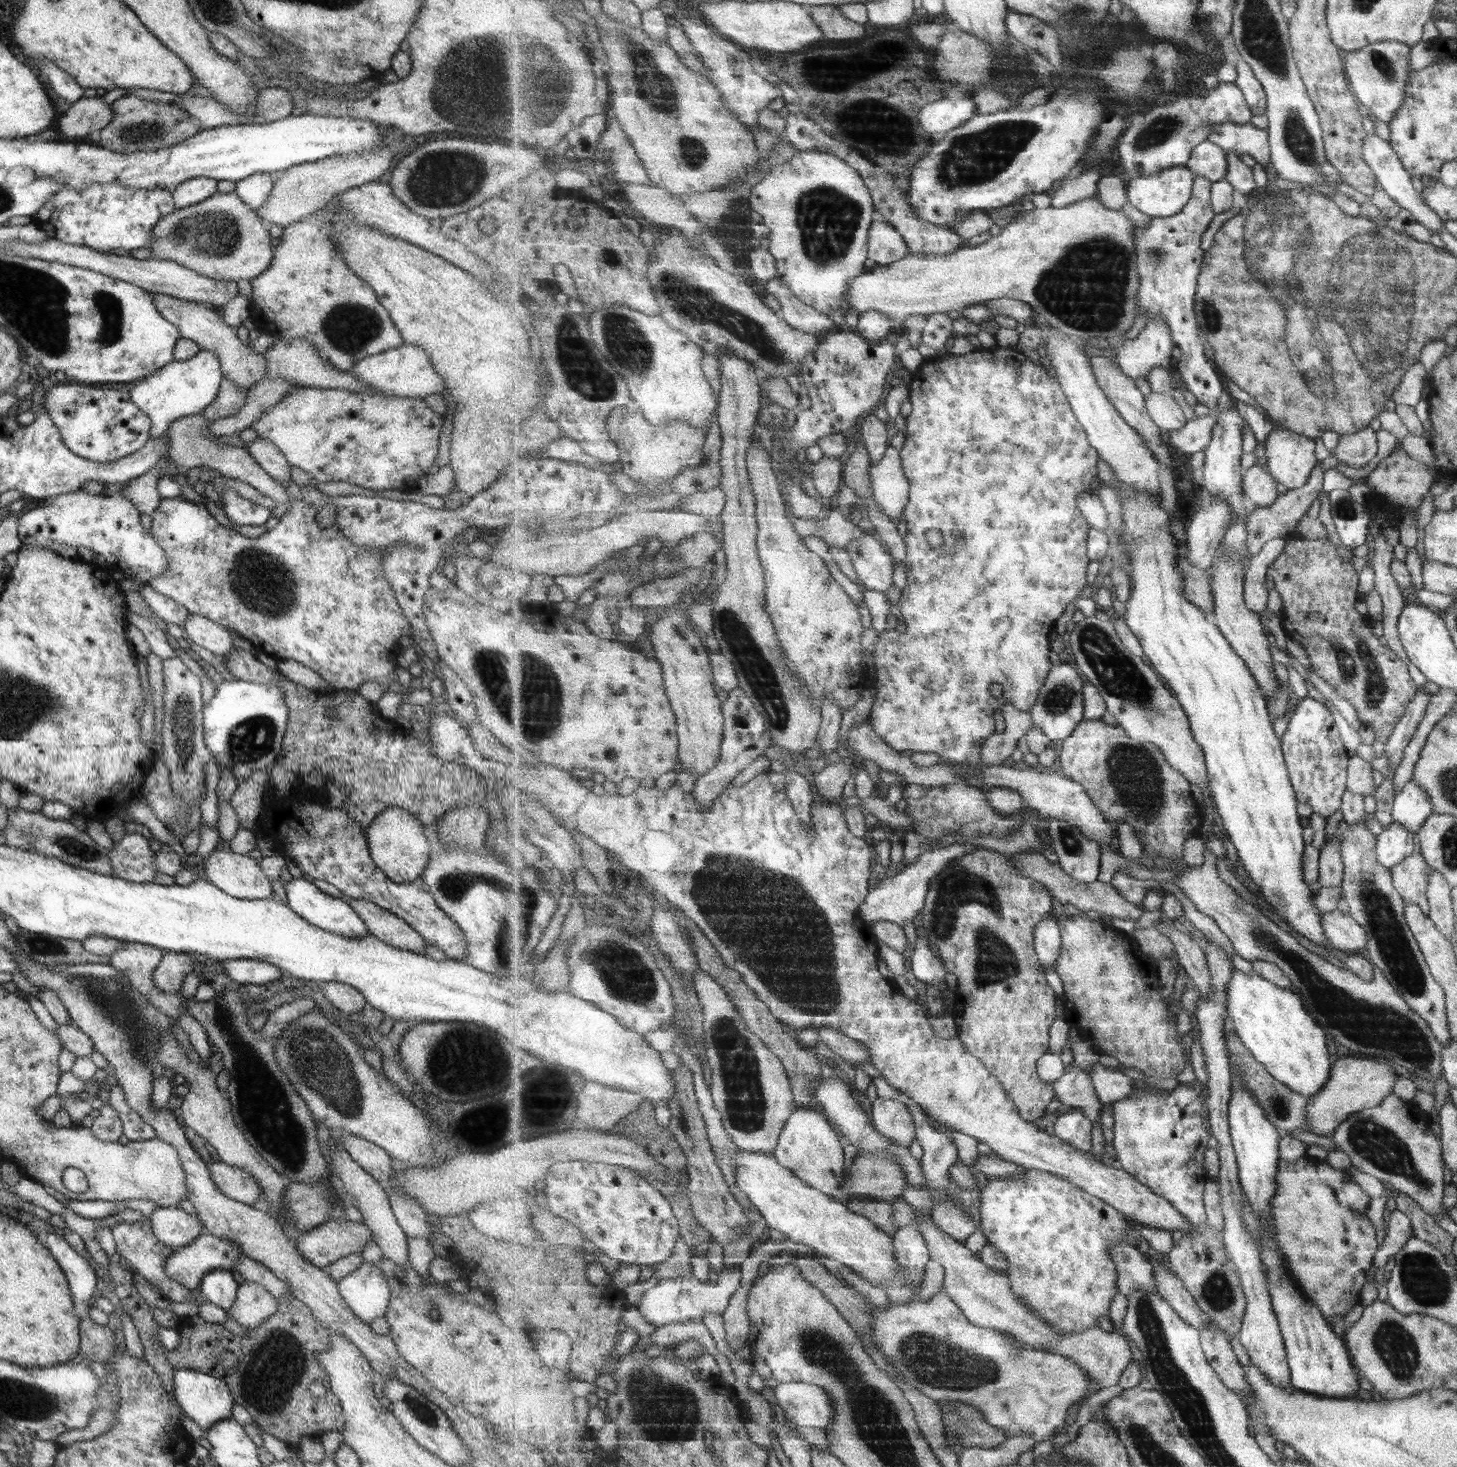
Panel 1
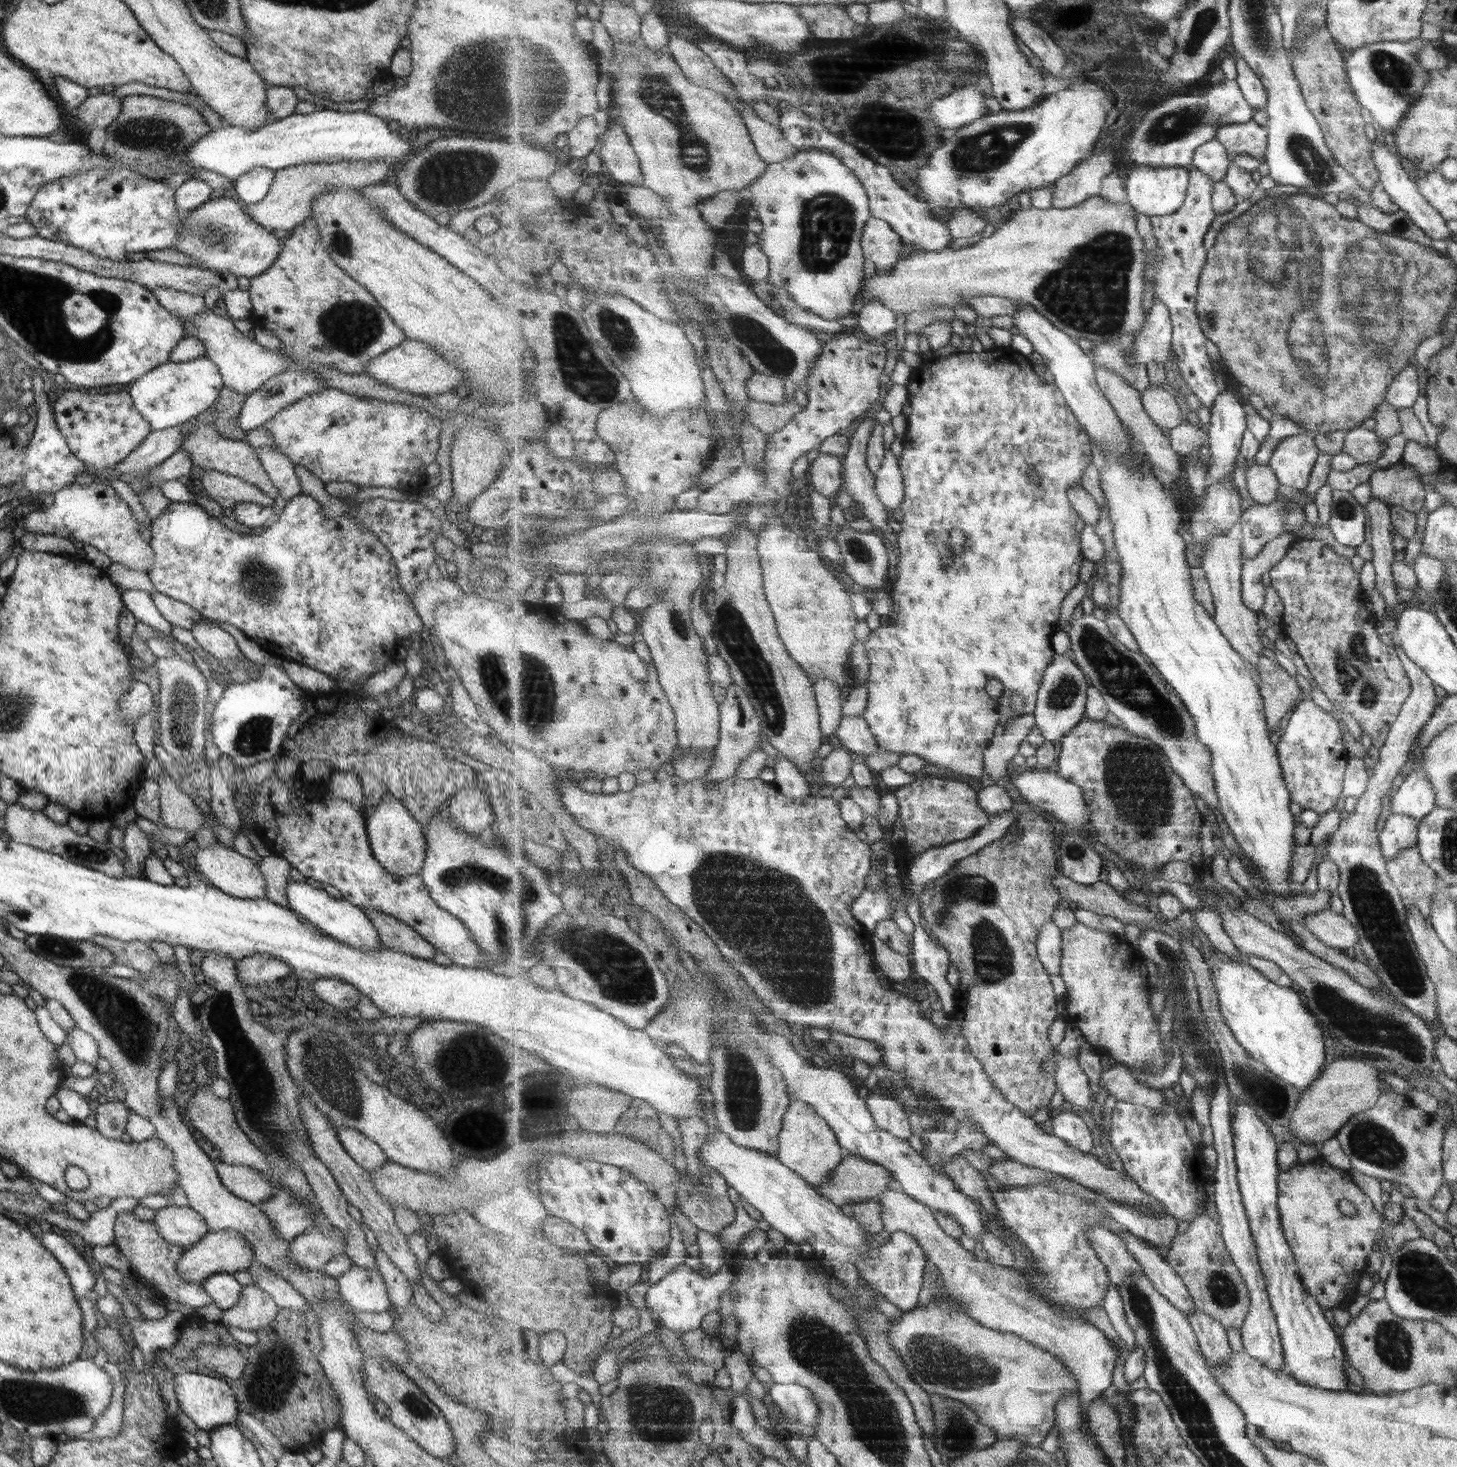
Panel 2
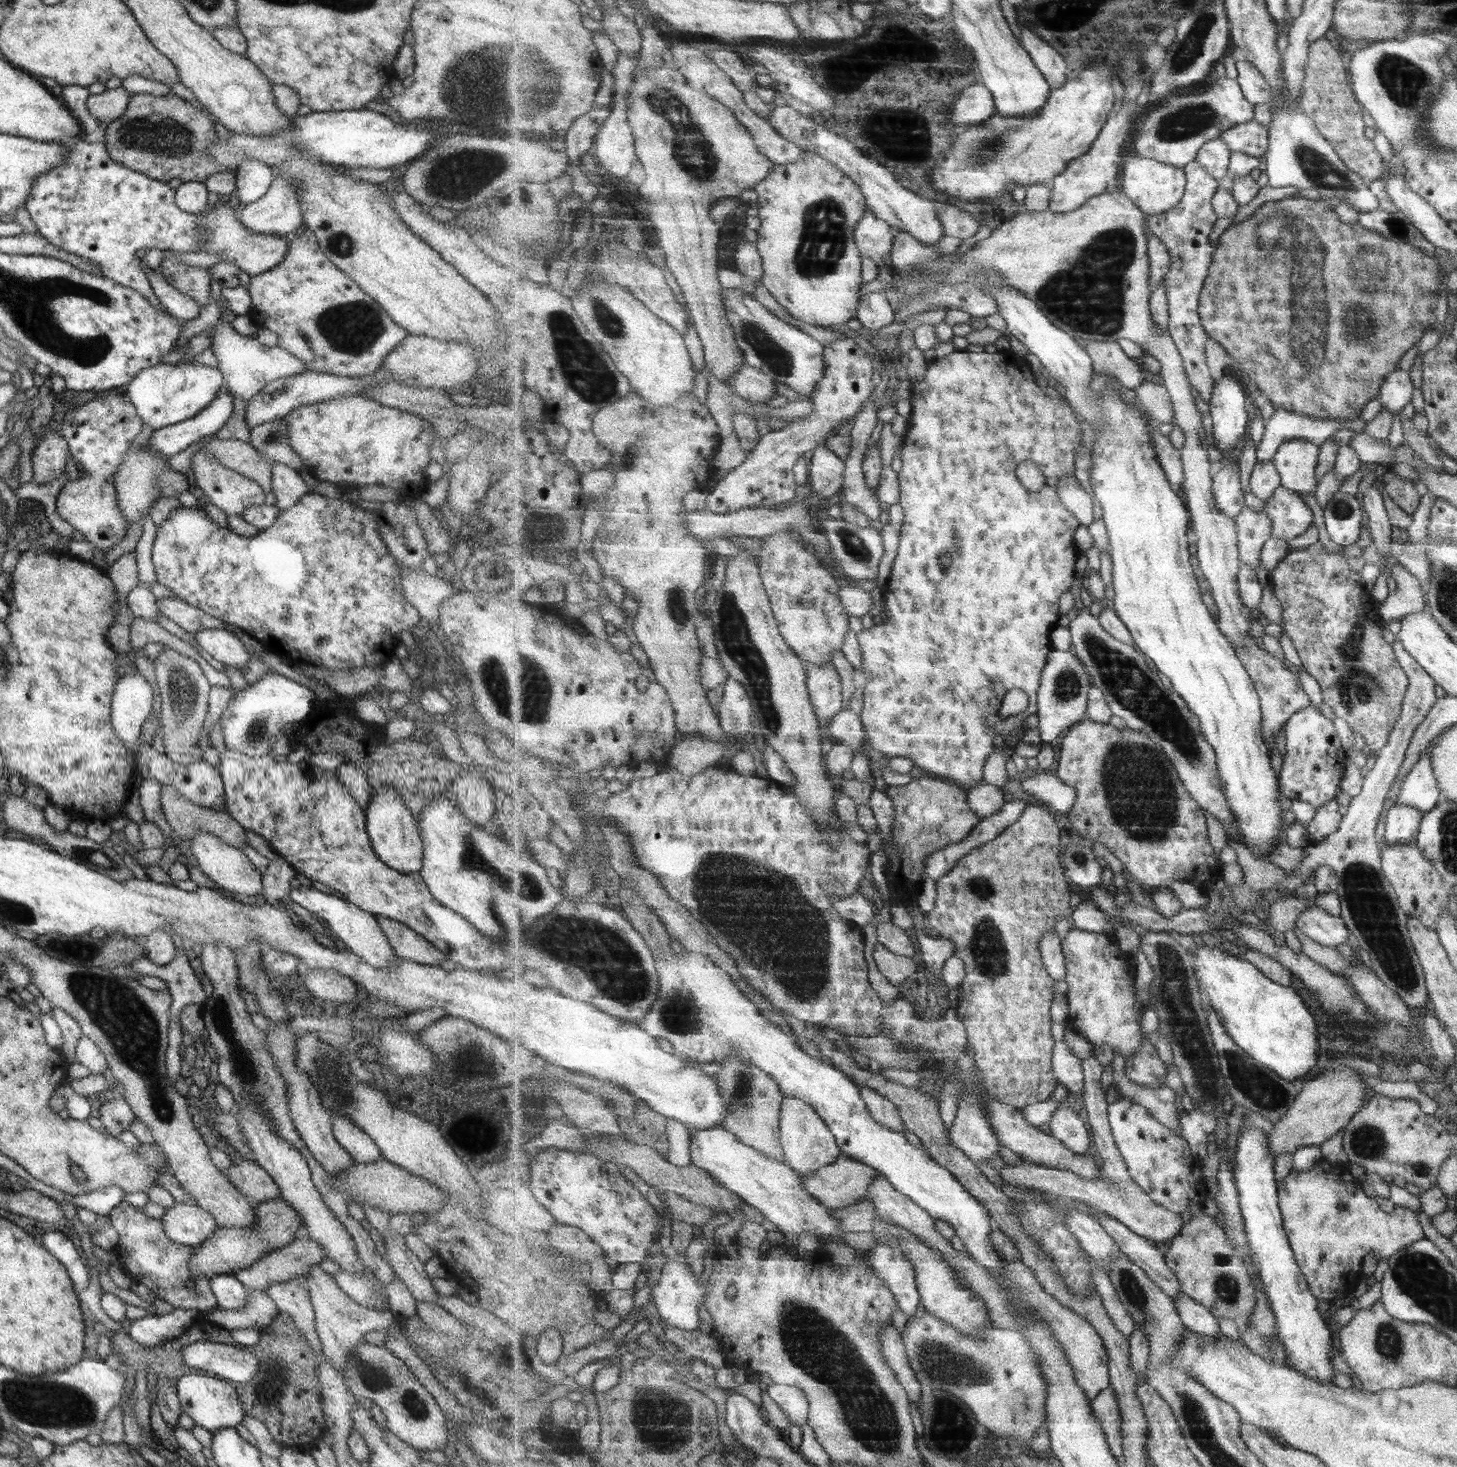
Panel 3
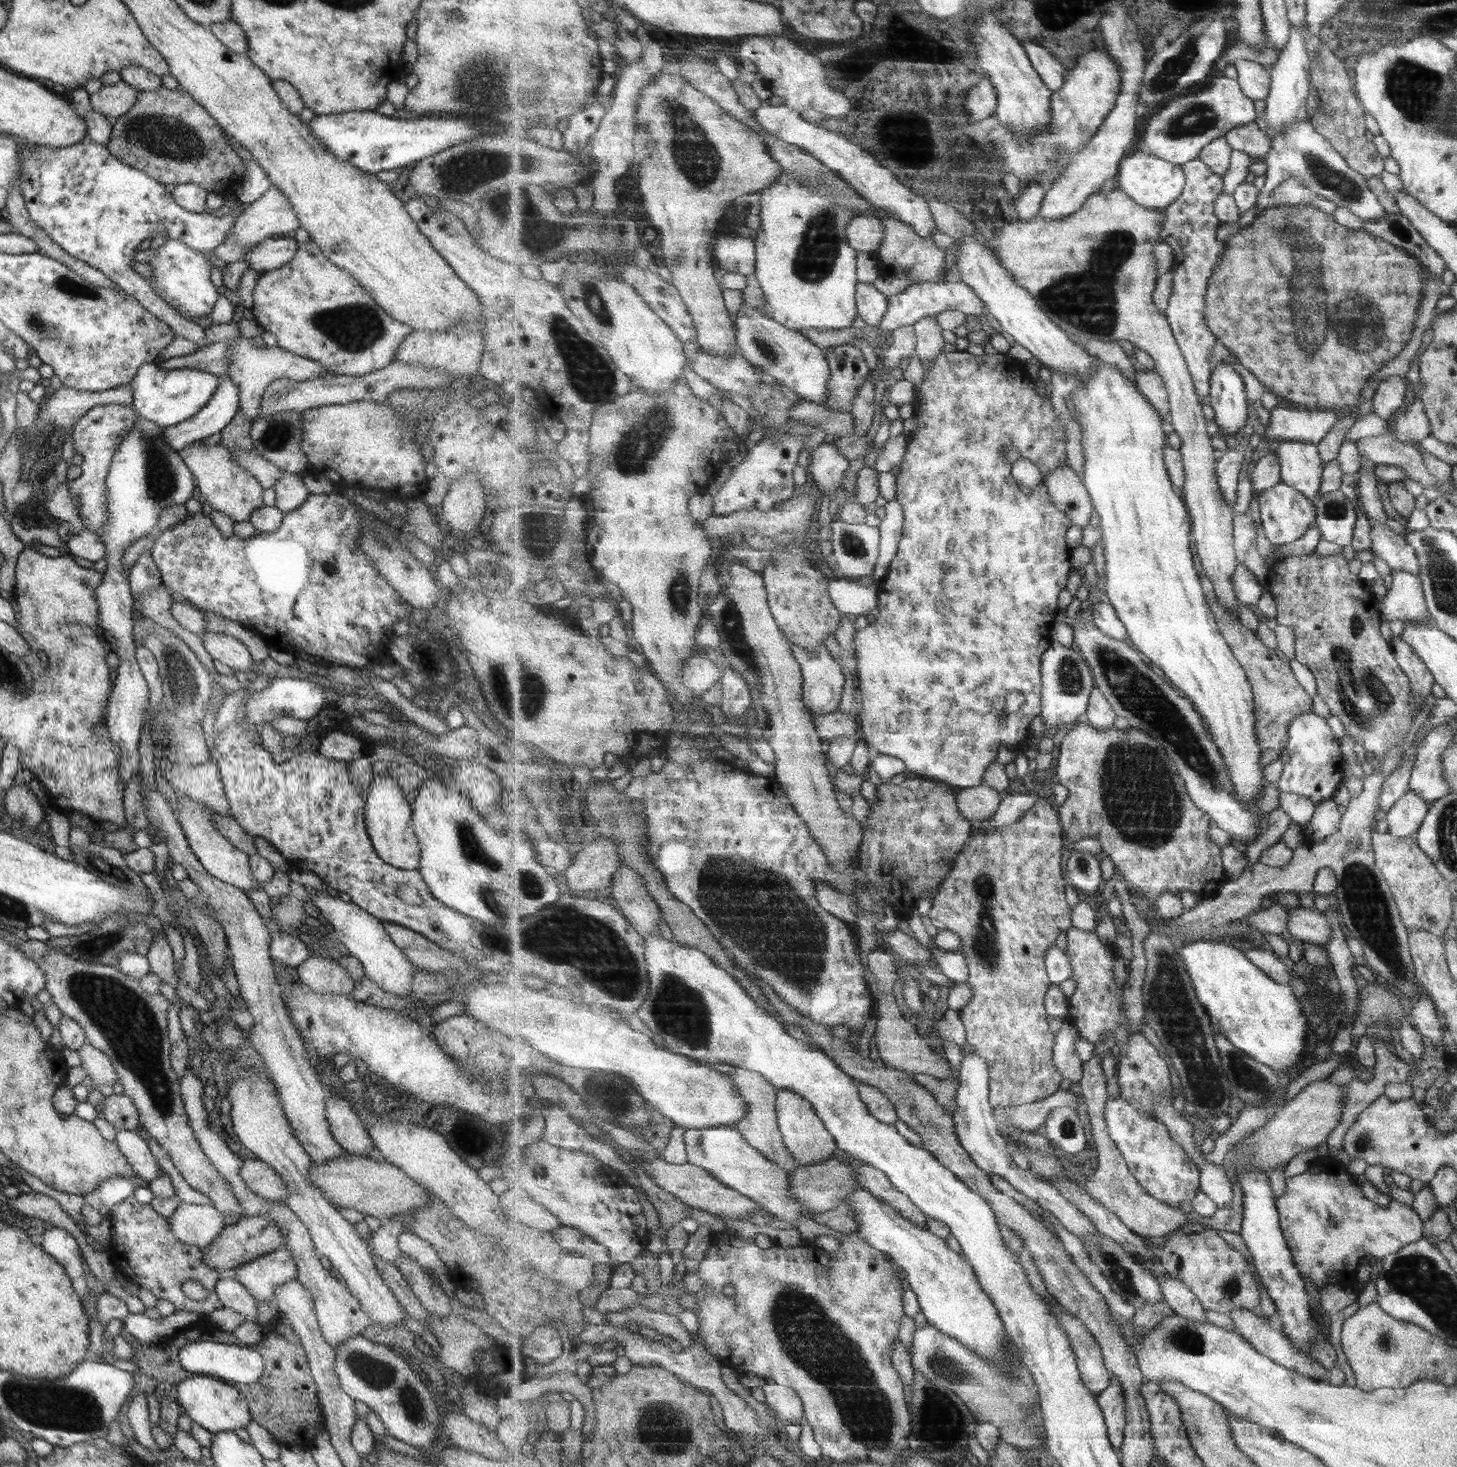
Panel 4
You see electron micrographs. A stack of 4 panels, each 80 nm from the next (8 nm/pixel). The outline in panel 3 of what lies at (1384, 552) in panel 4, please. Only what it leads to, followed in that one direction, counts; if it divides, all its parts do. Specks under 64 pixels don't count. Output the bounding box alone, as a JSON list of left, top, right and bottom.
[1388,539,1430,585]

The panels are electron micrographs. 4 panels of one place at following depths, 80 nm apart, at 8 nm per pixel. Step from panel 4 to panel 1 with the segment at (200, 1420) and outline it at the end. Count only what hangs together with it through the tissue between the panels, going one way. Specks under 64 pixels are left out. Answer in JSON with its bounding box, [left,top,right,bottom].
[172,1368,235,1431]

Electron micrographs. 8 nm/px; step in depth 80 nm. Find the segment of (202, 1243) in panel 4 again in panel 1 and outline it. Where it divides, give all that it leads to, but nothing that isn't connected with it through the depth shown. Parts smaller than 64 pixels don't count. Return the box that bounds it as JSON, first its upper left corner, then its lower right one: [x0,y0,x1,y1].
[147,1207,203,1250]

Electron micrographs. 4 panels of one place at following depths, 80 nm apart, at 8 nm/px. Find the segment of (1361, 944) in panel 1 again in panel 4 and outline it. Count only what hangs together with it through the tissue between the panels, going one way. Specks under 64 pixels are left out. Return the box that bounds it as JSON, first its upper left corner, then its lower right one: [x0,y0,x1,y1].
[1288,907,1331,946]

